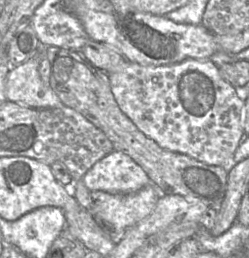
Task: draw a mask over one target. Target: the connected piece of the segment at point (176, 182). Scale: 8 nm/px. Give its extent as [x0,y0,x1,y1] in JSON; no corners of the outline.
[46,46,228,209]

